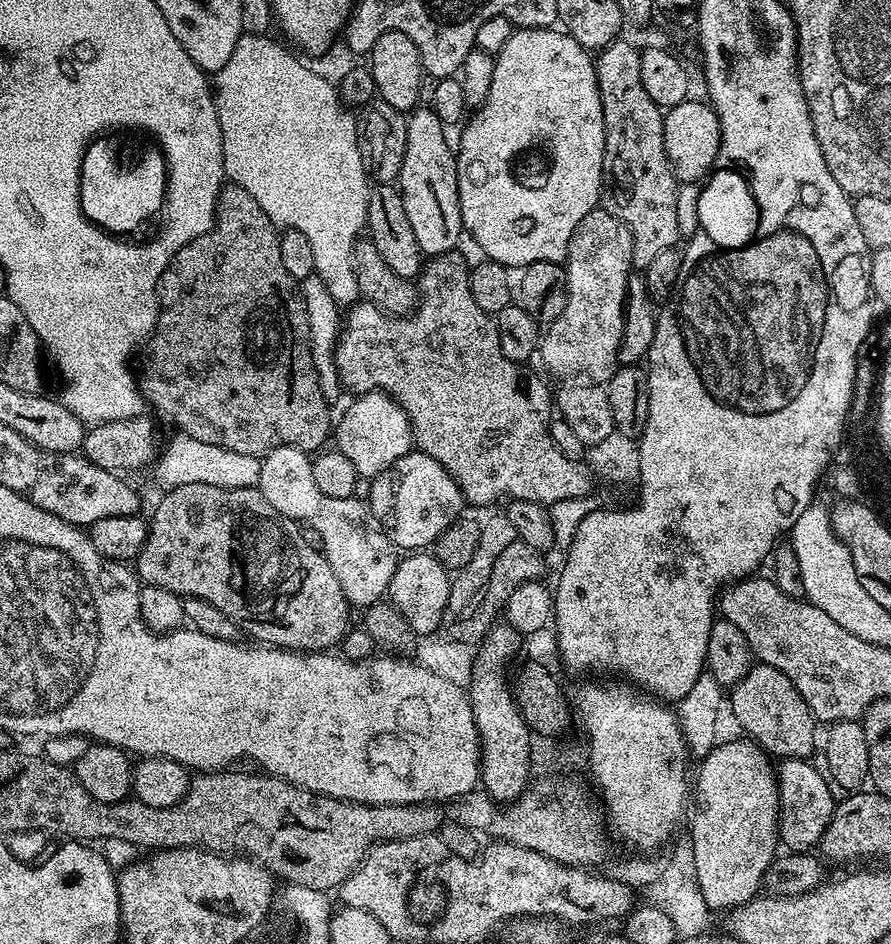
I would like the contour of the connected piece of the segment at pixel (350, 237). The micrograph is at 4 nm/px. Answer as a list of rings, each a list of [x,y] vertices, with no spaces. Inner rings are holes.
[[[241,34],[238,42],[234,46],[234,54],[230,54],[230,59],[226,61],[226,66],[222,66],[220,72],[214,76],[214,99],[216,102],[216,113],[218,114],[218,122],[222,130],[222,154],[224,155],[224,175],[231,183],[237,184],[242,190],[246,190],[246,194],[250,194],[250,198],[254,198],[254,202],[258,202],[258,206],[262,206],[262,210],[266,210],[266,214],[271,218],[273,224],[281,229],[292,229],[301,231],[310,242],[311,249],[314,252],[314,268],[315,275],[320,275],[320,280],[324,283],[324,288],[343,306],[351,306],[357,303],[360,296],[360,287],[356,281],[354,274],[354,266],[352,265],[352,248],[357,240],[361,239],[362,233],[365,231],[368,223],[368,194],[370,191],[370,177],[364,171],[364,163],[362,162],[362,154],[358,150],[358,134],[356,133],[356,116],[351,111],[346,110],[342,103],[337,85],[332,84],[324,76],[319,76],[312,68],[307,68],[301,57],[295,51],[287,52],[283,48],[285,45],[279,39],[271,40],[271,35],[245,35]]]

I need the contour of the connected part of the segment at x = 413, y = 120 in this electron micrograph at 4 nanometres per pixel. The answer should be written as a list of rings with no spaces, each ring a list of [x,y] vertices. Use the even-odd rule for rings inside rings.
[[[420,106],[407,117],[406,154],[402,158],[402,170],[398,187],[402,206],[406,206],[406,218],[410,218],[410,226],[414,230],[414,238],[418,242],[421,253],[431,258],[444,252],[453,251],[457,247],[456,239],[462,236],[462,214],[460,213],[460,195],[458,194],[458,174],[456,173],[456,152],[448,145],[446,126],[432,112],[431,107]]]

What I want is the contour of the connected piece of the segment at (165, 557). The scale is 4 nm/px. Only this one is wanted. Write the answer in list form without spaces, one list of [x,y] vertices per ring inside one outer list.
[[[202,482],[183,484],[177,488],[169,488],[163,493],[164,497],[156,504],[152,516],[148,520],[148,537],[144,548],[136,555],[134,571],[141,581],[149,588],[161,588],[170,590],[175,596],[187,598],[202,598],[202,602],[208,602],[210,606],[218,606],[226,618],[238,622],[241,629],[244,628],[253,636],[253,641],[264,646],[283,648],[285,650],[299,650],[301,652],[319,652],[321,650],[332,650],[343,641],[344,633],[350,627],[348,611],[350,605],[346,594],[342,594],[342,586],[338,586],[338,578],[334,570],[330,570],[330,562],[324,556],[323,551],[311,539],[303,536],[301,525],[295,520],[286,518],[266,502],[266,498],[260,493],[259,487],[255,488],[223,488],[222,486],[206,486]]]

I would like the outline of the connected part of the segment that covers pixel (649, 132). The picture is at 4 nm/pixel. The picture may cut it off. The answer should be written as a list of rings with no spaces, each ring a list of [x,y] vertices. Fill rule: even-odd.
[[[617,38],[599,49],[594,60],[606,126],[606,150],[604,151],[606,187],[602,192],[602,204],[610,214],[616,216],[628,227],[632,235],[633,269],[646,270],[650,262],[654,262],[655,256],[662,254],[662,250],[677,247],[681,239],[676,197],[678,181],[672,173],[664,145],[664,112],[656,105],[654,98],[646,94],[646,88],[642,86],[641,49],[635,48],[630,41],[624,39]]]

